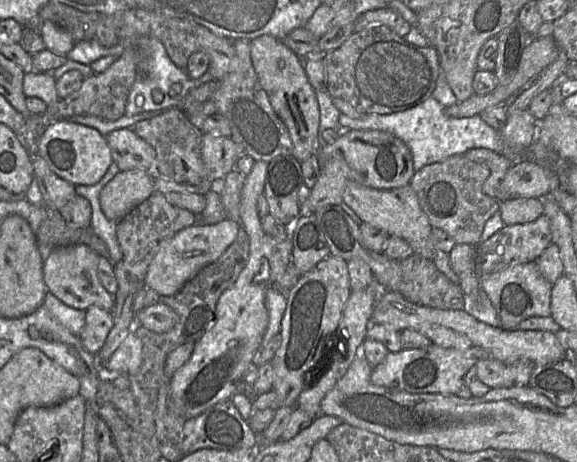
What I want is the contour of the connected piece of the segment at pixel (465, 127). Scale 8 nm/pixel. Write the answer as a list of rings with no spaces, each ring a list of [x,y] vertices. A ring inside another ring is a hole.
[[[326,91],[316,92],[318,105],[319,105],[319,147],[320,147],[320,135],[326,129],[337,129],[339,126],[349,127],[351,130],[381,130],[389,132],[396,137],[400,138],[410,149],[413,159],[413,168],[416,171],[420,170],[426,165],[430,165],[436,162],[445,160],[448,157],[454,155],[464,155],[471,149],[489,149],[496,153],[504,154],[509,152],[506,143],[503,141],[500,132],[494,130],[488,126],[480,115],[471,116],[468,118],[453,118],[445,113],[445,107],[440,104],[433,96],[426,99],[420,105],[406,110],[404,112],[393,114],[363,114],[362,117],[353,119],[349,116],[343,116],[339,118],[340,111],[333,104],[332,96]]]

